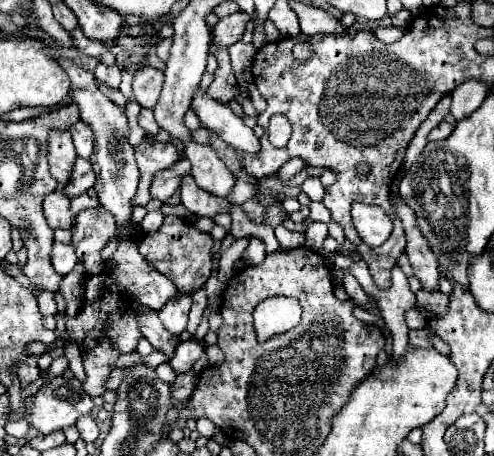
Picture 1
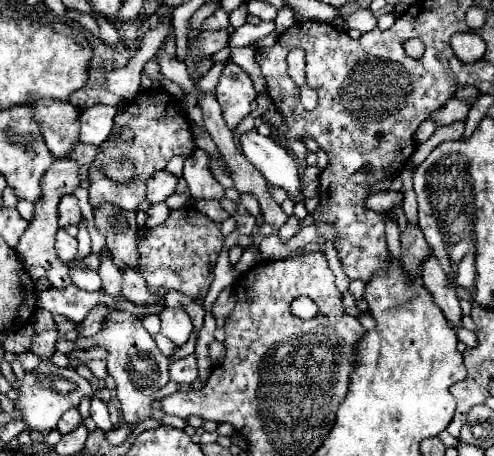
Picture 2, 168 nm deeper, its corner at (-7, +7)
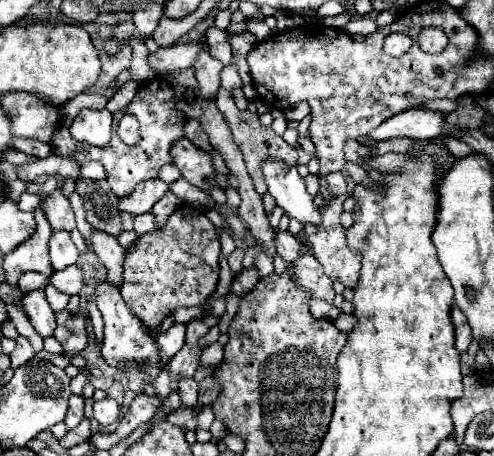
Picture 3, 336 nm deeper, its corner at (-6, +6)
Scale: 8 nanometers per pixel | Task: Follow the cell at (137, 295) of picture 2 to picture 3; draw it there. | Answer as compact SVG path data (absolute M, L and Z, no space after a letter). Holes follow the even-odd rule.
M93 231L91 241L97 257L107 267L107 281L119 287L123 277L123 253L125 253L123 247L117 243L115 237L107 237L107 233L99 233L99 231Z

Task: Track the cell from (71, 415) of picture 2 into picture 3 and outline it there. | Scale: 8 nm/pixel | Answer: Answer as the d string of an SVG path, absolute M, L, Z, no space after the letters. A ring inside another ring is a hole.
M71 395L69 397L69 409L67 409L67 417L65 417L65 425L67 429L75 429L81 419L83 419L83 397L79 395Z

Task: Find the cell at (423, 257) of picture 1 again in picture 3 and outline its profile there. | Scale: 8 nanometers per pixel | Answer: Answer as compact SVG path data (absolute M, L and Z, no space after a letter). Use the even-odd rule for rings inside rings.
M453 305L453 309L451 309L451 319L455 325L455 347L463 353L471 343L471 327L467 325L467 319L463 317L463 313L457 305Z

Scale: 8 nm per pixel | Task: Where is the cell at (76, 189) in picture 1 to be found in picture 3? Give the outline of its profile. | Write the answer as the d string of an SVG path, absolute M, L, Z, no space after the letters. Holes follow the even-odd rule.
M41 195L41 201L33 211L37 223L35 233L29 239L25 239L17 249L13 249L9 255L5 255L5 263L3 263L3 269L7 273L5 281L11 285L17 285L19 275L25 271L37 271L43 275L51 275L55 271L49 261L49 245L47 245L53 229L45 217L43 203L45 197Z

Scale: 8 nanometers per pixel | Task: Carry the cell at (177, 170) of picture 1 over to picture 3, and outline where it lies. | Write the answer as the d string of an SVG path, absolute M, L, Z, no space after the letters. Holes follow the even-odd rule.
M149 179L149 181L141 181L135 191L123 199L119 199L119 209L127 211L131 215L141 215L141 213L149 213L153 209L153 205L169 191L169 185L161 179Z

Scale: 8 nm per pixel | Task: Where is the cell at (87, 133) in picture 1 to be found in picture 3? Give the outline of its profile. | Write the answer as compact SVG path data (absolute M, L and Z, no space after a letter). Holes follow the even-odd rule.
M83 109L71 123L69 131L75 141L89 143L95 147L103 147L111 139L111 123L113 115L107 109Z

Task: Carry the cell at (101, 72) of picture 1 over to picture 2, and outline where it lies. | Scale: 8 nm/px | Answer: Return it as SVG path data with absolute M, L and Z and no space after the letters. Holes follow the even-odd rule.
M94 16L96 18L96 22L98 22L98 26L100 26L100 34L102 34L102 40L106 42L106 44L110 44L110 46L114 46L116 44L116 40L118 40L118 32L116 32L116 28L110 24L110 20L108 18L104 18L104 16Z

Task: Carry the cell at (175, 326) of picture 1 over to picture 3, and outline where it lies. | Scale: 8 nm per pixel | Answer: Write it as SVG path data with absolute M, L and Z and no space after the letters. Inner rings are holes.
M173 323L165 333L159 333L157 343L167 357L173 357L185 343L185 323Z

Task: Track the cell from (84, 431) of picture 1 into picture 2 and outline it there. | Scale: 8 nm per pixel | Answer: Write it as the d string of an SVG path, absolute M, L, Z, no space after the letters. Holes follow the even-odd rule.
M92 398L92 406L90 406L90 416L92 420L98 424L98 428L102 428L104 432L112 430L112 422L110 422L110 414L108 414L108 406L98 400L98 398Z

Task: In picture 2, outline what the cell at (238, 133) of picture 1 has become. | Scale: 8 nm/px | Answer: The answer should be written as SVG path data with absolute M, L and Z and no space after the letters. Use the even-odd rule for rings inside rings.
M256 130L246 132L240 142L244 156L254 164L256 170L262 172L270 186L282 188L294 204L304 202L304 194L300 190L300 166L286 148L282 148L270 136L258 134Z

